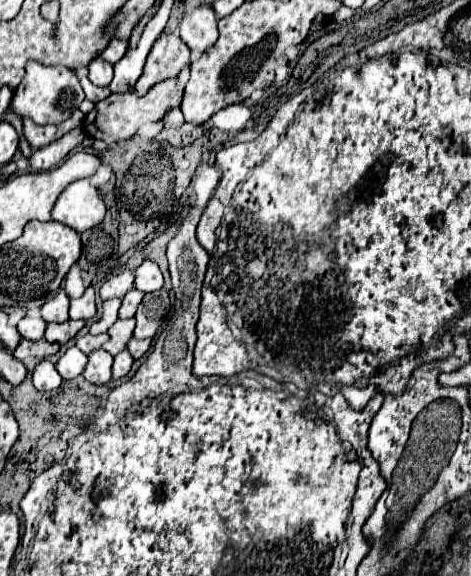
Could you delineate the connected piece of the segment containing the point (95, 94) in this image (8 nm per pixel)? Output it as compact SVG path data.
M82 77L80 83L82 83L82 89L84 89L84 93L86 93L86 99L90 99L90 101L94 101L94 103L102 101L102 99L108 97L108 93L110 93L108 87L96 87L96 85L92 85L92 81L90 81L88 77Z

